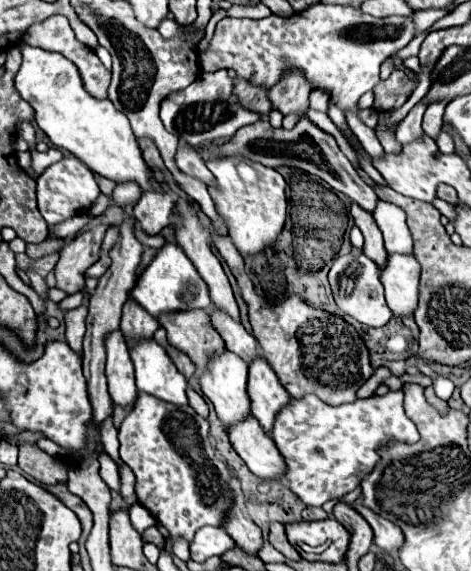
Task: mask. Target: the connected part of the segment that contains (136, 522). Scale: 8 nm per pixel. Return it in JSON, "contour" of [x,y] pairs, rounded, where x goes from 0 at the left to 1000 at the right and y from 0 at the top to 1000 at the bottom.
{"contour":[[[287,883],[274,890],[274,904],[278,904],[278,918],[304,935],[312,925],[329,921],[329,907],[321,904],[321,897],[312,897],[312,890],[304,890],[299,883]]]}

